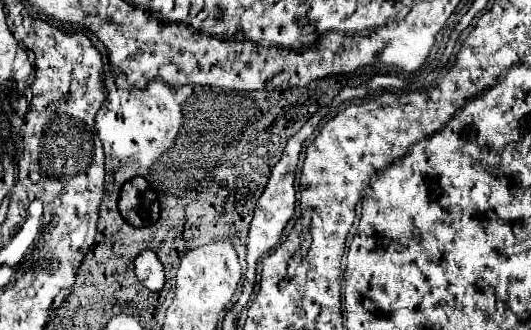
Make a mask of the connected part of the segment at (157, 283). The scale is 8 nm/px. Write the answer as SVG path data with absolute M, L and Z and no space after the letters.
M146 249L134 259L134 271L138 281L150 289L150 291L160 291L164 287L164 267L158 261L156 253Z

